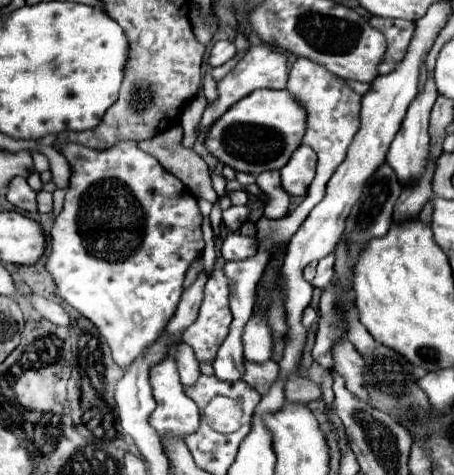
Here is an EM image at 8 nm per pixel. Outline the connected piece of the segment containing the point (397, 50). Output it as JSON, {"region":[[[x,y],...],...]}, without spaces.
{"region":[[[372,16],[370,18],[370,26],[380,30],[384,36],[386,36],[386,52],[380,60],[380,66],[378,66],[378,74],[388,74],[396,68],[396,64],[404,58],[406,54],[406,48],[408,48],[408,42],[412,38],[412,32],[414,32],[414,22],[410,20],[390,20],[390,18],[378,18],[378,16]]]}

